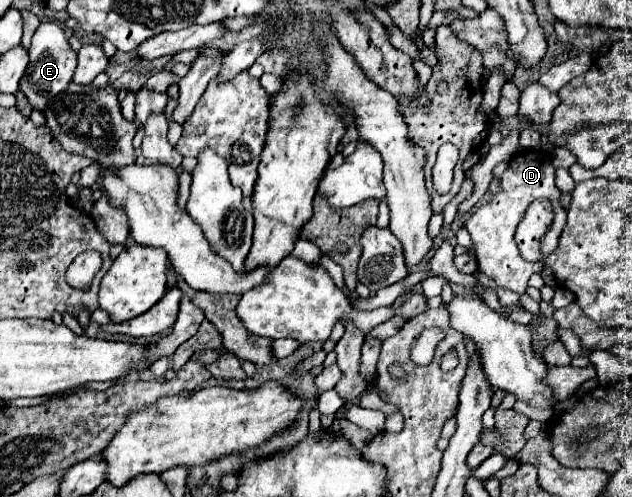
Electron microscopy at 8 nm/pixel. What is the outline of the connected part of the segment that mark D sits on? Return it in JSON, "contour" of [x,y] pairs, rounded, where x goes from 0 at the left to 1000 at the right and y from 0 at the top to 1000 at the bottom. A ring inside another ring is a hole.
{"contour":[[[837,304],[837,308],[821,308],[805,324],[805,336],[799,340],[799,348],[793,352],[790,364],[790,384],[780,388],[767,408],[761,408],[736,445],[739,449],[739,465],[745,473],[745,485],[752,493],[752,513],[755,513],[755,533],[758,545],[767,549],[771,557],[777,557],[790,577],[815,586],[821,594],[831,590],[834,581],[834,565],[843,549],[853,549],[861,539],[861,531],[854,527],[837,529],[821,513],[818,489],[812,481],[815,461],[821,453],[821,445],[831,433],[831,421],[840,404],[862,396],[872,404],[875,421],[878,421],[878,445],[866,469],[856,481],[856,507],[861,515],[869,513],[881,499],[884,473],[894,457],[897,445],[897,425],[884,412],[884,396],[888,384],[881,384],[878,376],[878,336],[872,332],[872,312],[859,304]]]}

